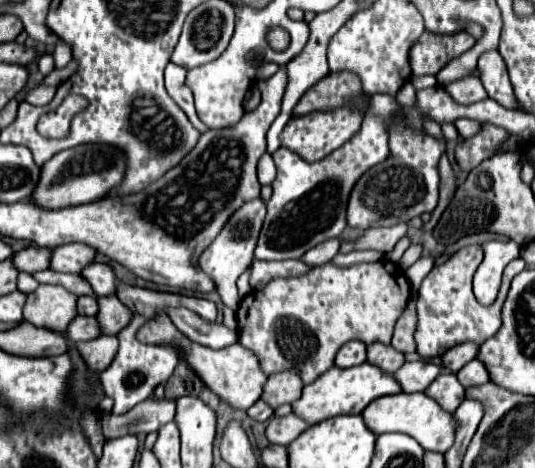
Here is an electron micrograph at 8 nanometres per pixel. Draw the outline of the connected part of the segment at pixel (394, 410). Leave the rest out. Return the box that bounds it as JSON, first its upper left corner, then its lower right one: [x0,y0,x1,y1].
[362,392,456,452]

